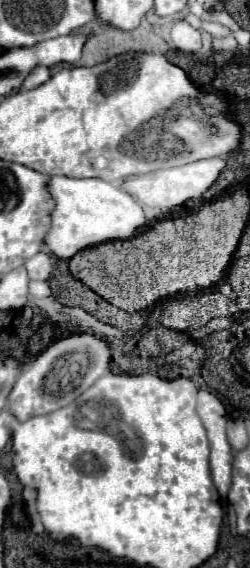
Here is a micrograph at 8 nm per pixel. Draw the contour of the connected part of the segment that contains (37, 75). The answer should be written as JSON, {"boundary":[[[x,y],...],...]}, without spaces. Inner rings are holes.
{"boundary":[[[35,68],[31,74],[29,74],[29,78],[25,80],[25,84],[23,84],[23,88],[25,90],[31,90],[31,88],[37,88],[37,86],[41,86],[41,84],[45,84],[45,80],[49,80],[51,78],[51,72],[47,70],[47,68]]]}

